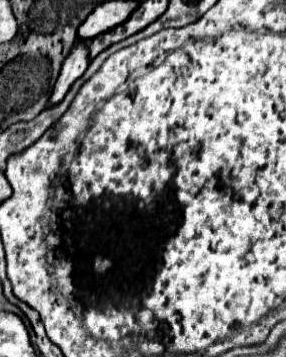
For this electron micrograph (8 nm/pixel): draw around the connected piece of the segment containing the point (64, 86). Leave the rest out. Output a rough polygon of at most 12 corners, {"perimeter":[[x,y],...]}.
{"perimeter":[[77,39],[63,61],[49,105],[59,103],[89,65],[89,45]]}

